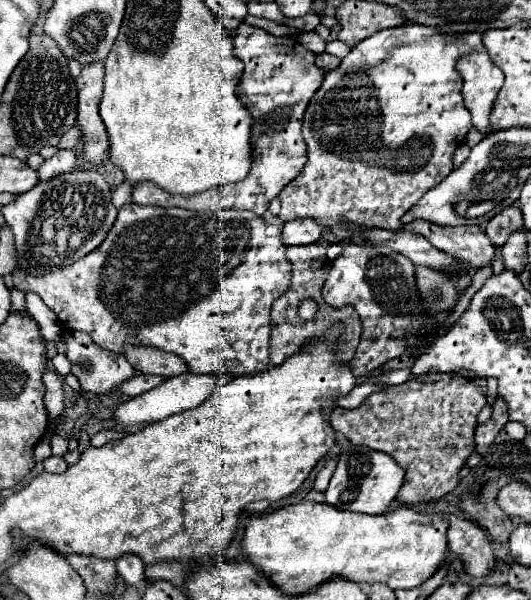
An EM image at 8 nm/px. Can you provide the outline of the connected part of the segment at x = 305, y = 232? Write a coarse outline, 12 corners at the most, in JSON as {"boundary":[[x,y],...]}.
{"boundary":[[312,219],[288,221],[284,245],[312,245],[322,227]]}

